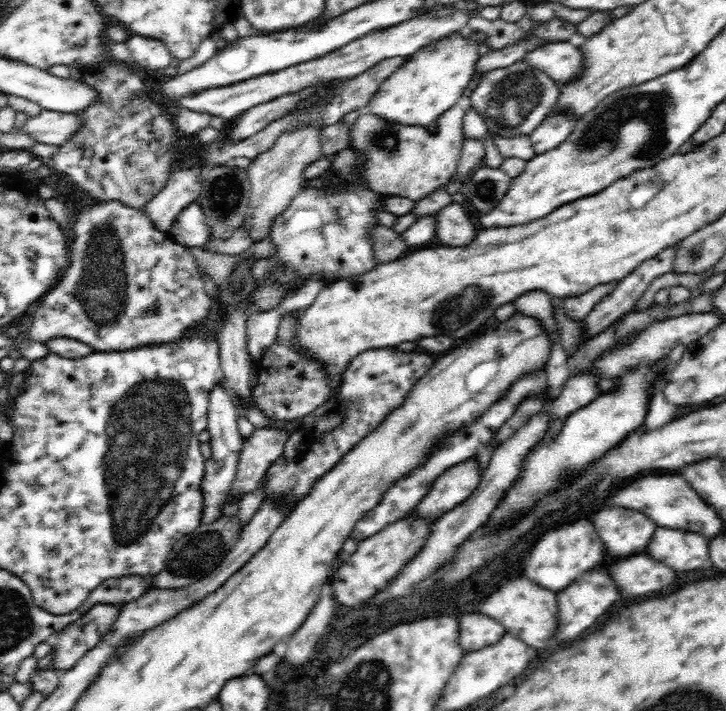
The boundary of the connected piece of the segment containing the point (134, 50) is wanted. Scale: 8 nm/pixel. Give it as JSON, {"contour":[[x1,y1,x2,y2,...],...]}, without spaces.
{"contour":[[133,35,125,43,134,59,148,69,161,69,170,64,170,49,166,48,162,41]]}

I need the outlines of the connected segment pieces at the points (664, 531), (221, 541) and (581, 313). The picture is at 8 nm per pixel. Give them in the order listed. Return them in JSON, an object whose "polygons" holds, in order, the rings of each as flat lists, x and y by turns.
{"polygons":[[[660,527,658,532,652,536,650,544,645,548,646,554,650,554,650,558,662,562,664,566,672,568,676,572,684,572,684,570,696,570,704,564,710,564,708,539,698,533,679,531,676,529]],[[238,514,229,517,224,515,216,520,214,524,199,524,197,529,190,534,178,539,174,543,164,570,151,578,148,590,156,588,183,588,190,584,205,579,211,572,214,572,221,564,230,549,241,539,241,532,244,523,240,521]],[[610,280,604,284,596,284,594,288,590,288,589,292,583,295,563,299,561,307,571,319,584,321,596,305,615,292,620,283,619,280]]]}

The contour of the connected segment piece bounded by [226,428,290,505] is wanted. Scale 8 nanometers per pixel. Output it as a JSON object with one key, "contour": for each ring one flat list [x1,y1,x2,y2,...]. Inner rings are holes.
{"contour":[[260,428,254,429,250,436,244,437,236,480,228,494,226,505,231,503,231,498,238,491,246,494,255,488,268,468,280,458,284,442,289,435,290,432,283,432,278,428]]}

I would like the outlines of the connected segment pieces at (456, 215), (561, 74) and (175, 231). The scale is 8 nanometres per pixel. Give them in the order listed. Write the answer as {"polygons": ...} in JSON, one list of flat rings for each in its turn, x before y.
{"polygons":[[[450,203,431,215,434,236,441,245,466,246,474,242,477,229,468,217,465,203]],[[576,41,551,42,532,54,526,54,524,59,563,86,576,82,586,70,586,57]],[[196,202,183,208,168,231,174,242,183,247,203,247,210,238,206,217]]]}

